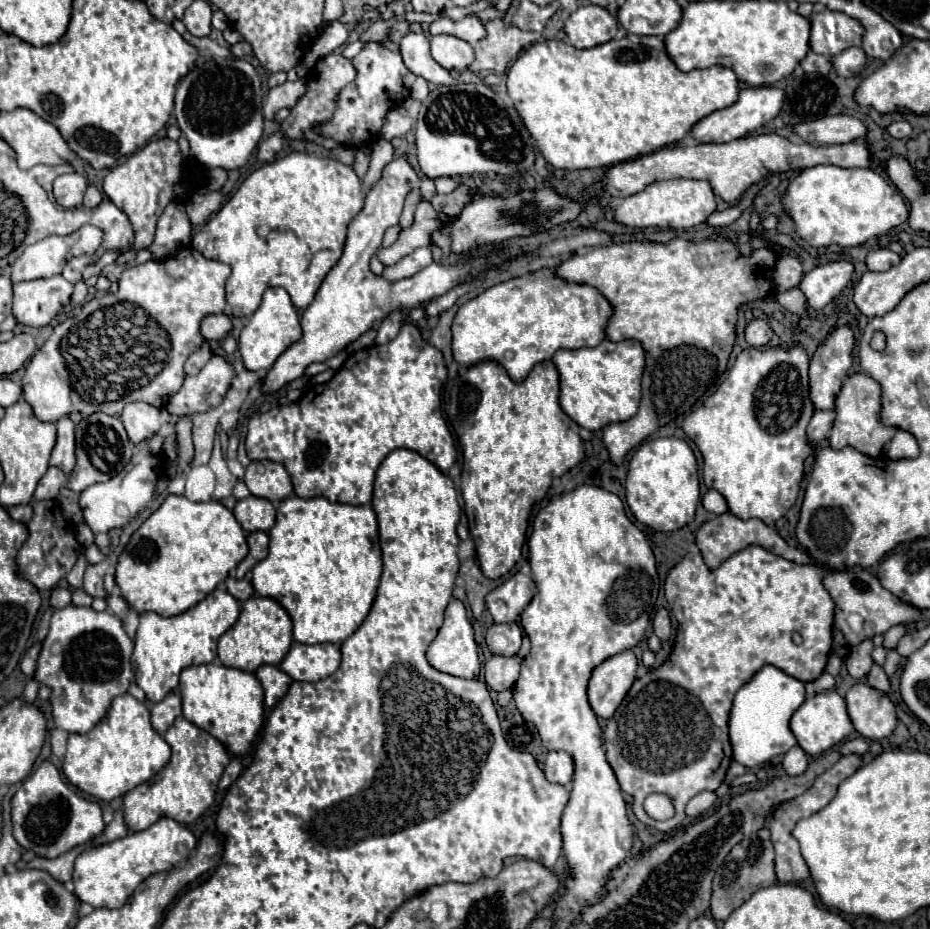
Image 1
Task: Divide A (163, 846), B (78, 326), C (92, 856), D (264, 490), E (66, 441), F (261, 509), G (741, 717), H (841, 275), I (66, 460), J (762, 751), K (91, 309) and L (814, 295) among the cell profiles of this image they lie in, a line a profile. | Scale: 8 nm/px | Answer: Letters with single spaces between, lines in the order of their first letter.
A C
B K
D
E I
F
G J
H L

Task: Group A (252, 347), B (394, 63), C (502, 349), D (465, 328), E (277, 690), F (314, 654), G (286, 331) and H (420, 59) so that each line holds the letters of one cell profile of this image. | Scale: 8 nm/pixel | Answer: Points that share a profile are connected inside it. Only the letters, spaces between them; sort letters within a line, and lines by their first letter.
A G
B
C D
E
F
H

